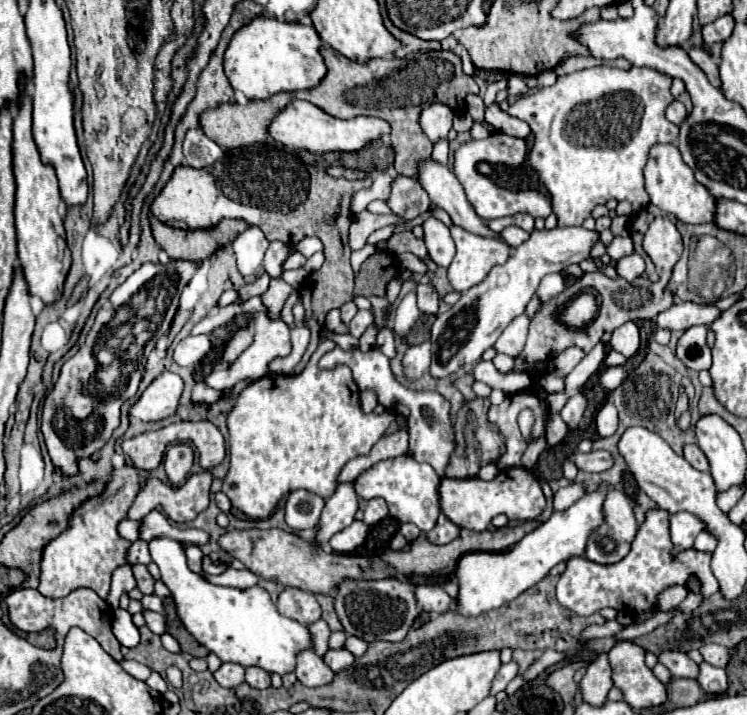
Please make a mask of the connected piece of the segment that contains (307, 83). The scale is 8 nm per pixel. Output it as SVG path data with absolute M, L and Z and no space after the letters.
M256 15L230 39L224 53L224 73L230 85L242 91L248 99L268 99L278 91L292 93L296 89L312 89L326 75L322 55L318 53L320 43L314 27Z

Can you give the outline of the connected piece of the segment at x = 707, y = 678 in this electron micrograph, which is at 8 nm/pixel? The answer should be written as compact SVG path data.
M702 661L702 663L698 665L698 669L700 669L700 673L698 673L698 679L696 679L696 681L700 683L700 687L702 687L706 693L716 695L716 693L724 693L724 691L726 691L728 679L726 679L726 671L724 671L724 669L714 667L714 665L706 663L706 661Z

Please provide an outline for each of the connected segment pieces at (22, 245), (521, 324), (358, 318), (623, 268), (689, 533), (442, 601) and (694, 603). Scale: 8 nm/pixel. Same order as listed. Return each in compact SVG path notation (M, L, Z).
M28 77L18 79L20 97L16 103L14 117L14 141L12 141L12 165L16 179L16 235L18 235L18 261L28 281L30 295L40 297L44 303L54 303L58 299L56 291L62 289L62 283L70 269L70 251L66 247L64 225L60 217L60 189L52 165L46 165L40 159L34 135L32 135L32 101L28 95Z
M524 313L520 317L516 317L506 329L504 333L500 335L500 339L496 341L496 351L498 353L506 353L510 357L516 357L524 343L526 343L526 337L528 337L528 325L530 325L530 317Z
M360 309L360 311L354 315L354 319L350 321L350 333L354 333L354 335L362 335L362 333L368 329L368 325L372 325L372 323L374 323L372 311Z
M638 253L626 255L620 261L616 261L616 271L626 281L634 281L634 279L638 279L644 273L644 259Z
M676 513L670 517L670 537L674 543L674 553L694 545L696 535L702 531L702 521L692 513Z
M416 585L416 601L424 611L446 613L452 599L440 585Z
M688 593L688 597L678 605L682 613L692 613L694 609L698 609L698 605L702 605L706 599L702 597L702 593Z

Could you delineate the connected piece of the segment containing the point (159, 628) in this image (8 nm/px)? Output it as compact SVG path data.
M144 609L144 611L142 611L142 615L144 615L144 619L146 619L146 625L148 625L148 627L150 627L154 633L162 635L162 633L166 631L166 627L164 627L164 617L162 617L160 613Z

